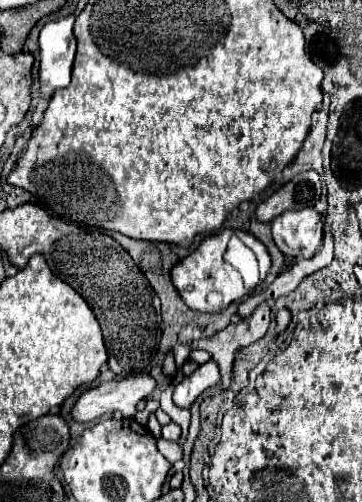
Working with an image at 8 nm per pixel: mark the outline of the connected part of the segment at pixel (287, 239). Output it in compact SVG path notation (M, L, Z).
M314 208L286 210L272 220L276 246L294 258L312 258L324 238L322 214Z

